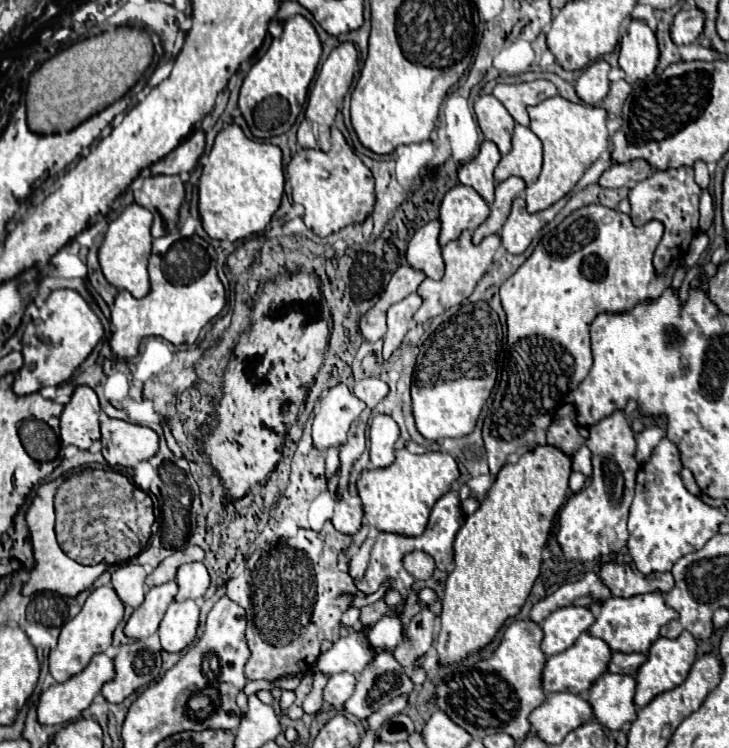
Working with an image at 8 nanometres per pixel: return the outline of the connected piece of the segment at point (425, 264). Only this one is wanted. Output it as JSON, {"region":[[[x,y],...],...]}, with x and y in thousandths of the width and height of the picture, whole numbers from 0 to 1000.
{"region":[[[601,295],[584,298],[568,311],[557,336],[560,354],[571,362],[579,362],[590,373],[606,373],[609,368],[609,349],[601,328],[601,309],[604,309]]]}

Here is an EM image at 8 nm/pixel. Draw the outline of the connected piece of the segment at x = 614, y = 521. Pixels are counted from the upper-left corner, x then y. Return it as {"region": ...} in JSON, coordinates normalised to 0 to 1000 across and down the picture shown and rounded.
{"region":[[[845,549],[834,560],[826,560],[823,566],[807,571],[807,576],[809,582],[801,592],[812,603],[815,635],[809,648],[782,664],[771,678],[765,710],[765,726],[774,734],[774,745],[790,750],[812,750],[826,742],[848,739],[859,729],[864,718],[859,699],[870,664],[872,632],[878,627],[870,614],[870,579],[864,576],[853,549]]]}

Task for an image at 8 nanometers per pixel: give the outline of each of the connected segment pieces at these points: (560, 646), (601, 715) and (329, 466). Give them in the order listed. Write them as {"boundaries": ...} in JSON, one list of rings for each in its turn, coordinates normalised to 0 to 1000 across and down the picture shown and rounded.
{"boundaries":[[[[771,811],[760,820],[754,820],[746,833],[746,854],[741,860],[741,868],[749,878],[763,876],[774,868],[779,868],[796,846],[801,846],[815,833],[815,822],[804,811]]],[[[829,900],[815,910],[804,926],[804,937],[812,945],[815,961],[837,977],[853,975],[872,961],[872,945],[867,940],[870,905]]],[[[450,598],[447,600],[447,635],[453,638],[466,622],[466,614],[464,614],[464,600],[461,598]]]]}

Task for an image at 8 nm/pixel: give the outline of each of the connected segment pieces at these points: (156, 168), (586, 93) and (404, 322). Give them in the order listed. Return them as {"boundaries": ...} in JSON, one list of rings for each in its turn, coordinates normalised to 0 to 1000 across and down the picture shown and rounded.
{"boundaries":[[[[269,175],[236,205],[206,223],[206,237],[211,234],[244,234],[250,229],[263,229],[272,218],[272,210],[280,202],[280,175]]],[[[820,79],[812,87],[807,87],[787,111],[790,127],[807,140],[815,140],[823,132],[829,132],[834,124],[834,95],[837,87],[829,79]]],[[[562,392],[560,397],[554,397],[551,402],[540,405],[535,413],[532,413],[532,421],[529,421],[529,432],[532,432],[532,443],[527,448],[527,480],[532,480],[538,475],[538,469],[543,469],[560,443],[560,432],[562,426],[568,424],[568,418],[573,416],[579,400],[576,394],[571,392]]]]}

